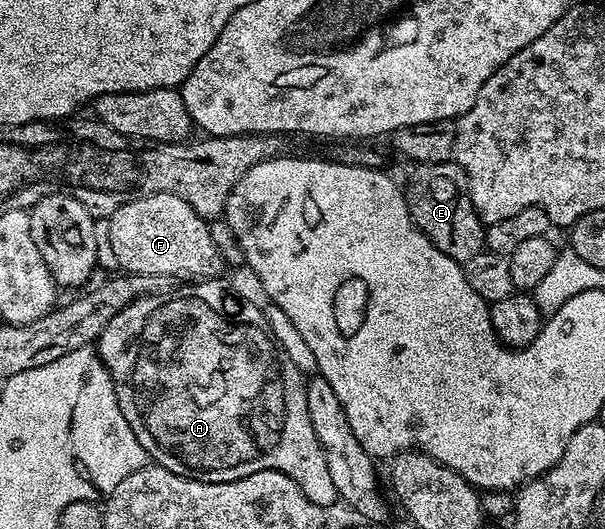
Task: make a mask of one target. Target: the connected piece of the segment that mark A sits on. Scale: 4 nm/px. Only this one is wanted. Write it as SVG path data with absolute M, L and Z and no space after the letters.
M206 278L201 282L183 283L186 284L183 288L174 286L166 292L141 296L128 306L124 306L124 310L120 310L120 314L116 314L116 318L112 318L108 326L104 326L96 341L96 351L110 372L116 398L120 402L120 410L124 418L128 418L128 426L132 426L132 434L136 434L140 446L144 446L147 457L161 468L168 469L172 474L209 484L227 484L236 482L240 478L248 478L248 474L256 474L260 470L276 470L292 478L292 482L296 482L296 486L304 490L304 494L313 504L318 504L323 510L329 509L329 504L337 501L339 497L336 488L332 486L331 475L328 474L324 450L317 441L312 421L309 418L308 398L306 397L307 381L304 379L304 374L274 340L262 308L241 300L232 289L225 288L220 281L221 279L218 278Z

